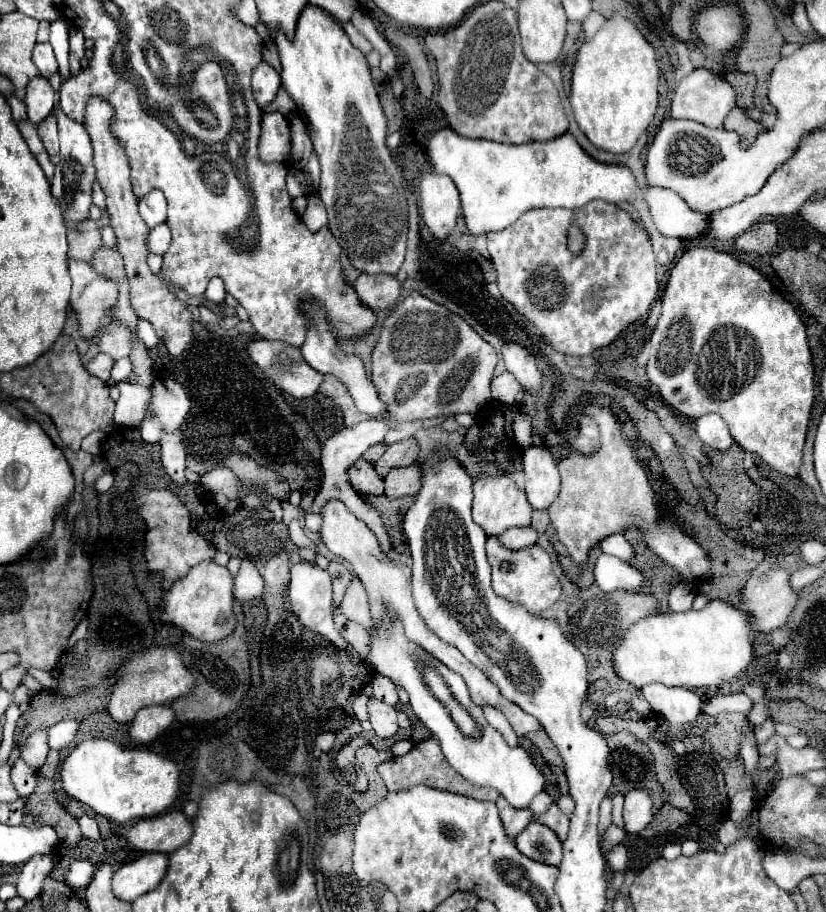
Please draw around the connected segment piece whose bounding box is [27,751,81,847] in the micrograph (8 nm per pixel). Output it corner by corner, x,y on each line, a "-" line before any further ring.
49,751
45,765
39,769
37,787
29,795
27,809
39,815
45,823
49,823
57,831
61,843
73,847
79,843
81,831
79,831
77,819
55,799
53,783
55,783
57,767
59,767
59,751

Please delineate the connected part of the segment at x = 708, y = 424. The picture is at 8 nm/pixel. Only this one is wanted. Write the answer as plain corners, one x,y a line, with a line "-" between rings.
709,413
709,415
703,415
695,421
695,431
699,435
699,439
711,447
711,449
719,449
719,451
725,451
731,447
733,439
729,435
729,429
727,429
727,423
715,415
715,413

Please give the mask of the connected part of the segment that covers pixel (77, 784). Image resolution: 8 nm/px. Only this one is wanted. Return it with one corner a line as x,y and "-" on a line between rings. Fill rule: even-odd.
103,737
81,741
61,763
59,771
63,789
73,799
117,823
161,815
175,803
181,789
181,773
175,761
147,749
121,747

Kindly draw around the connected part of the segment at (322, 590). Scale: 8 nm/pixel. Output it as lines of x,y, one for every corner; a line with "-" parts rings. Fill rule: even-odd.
301,561
297,565
291,567
291,585
289,585
289,601
291,601
291,611
299,617
299,621
323,635
325,639
337,643
341,649
349,649
347,643
341,639
341,635
337,633
335,625
333,625
333,617
331,617
331,577
325,569
317,567
317,565
311,565
307,561

